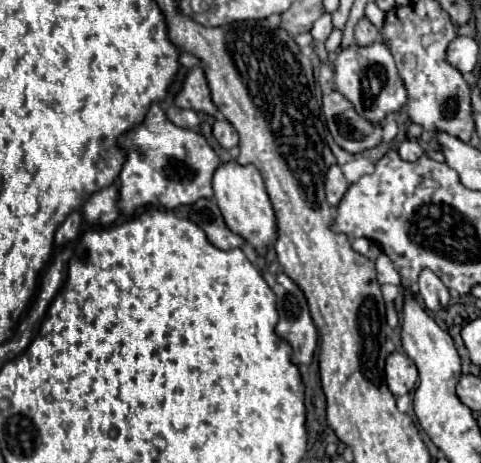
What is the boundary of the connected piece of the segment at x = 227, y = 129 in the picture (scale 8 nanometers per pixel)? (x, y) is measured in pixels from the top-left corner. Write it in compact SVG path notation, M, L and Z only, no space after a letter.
M219 118L215 124L213 124L213 136L217 138L217 142L223 146L223 148L233 148L239 144L239 134L237 130L231 126L231 122L227 122L225 118Z

